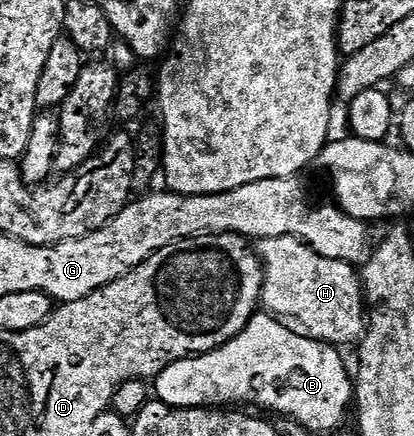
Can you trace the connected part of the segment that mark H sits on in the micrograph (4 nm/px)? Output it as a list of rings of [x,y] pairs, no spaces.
[[[296,237],[263,238],[259,241],[260,254],[266,264],[266,284],[260,294],[263,306],[271,315],[296,322],[299,333],[306,338],[325,342],[327,345],[355,345],[362,341],[369,329],[368,310],[365,293],[362,288],[361,275],[347,261],[330,260],[320,256],[311,246]]]

